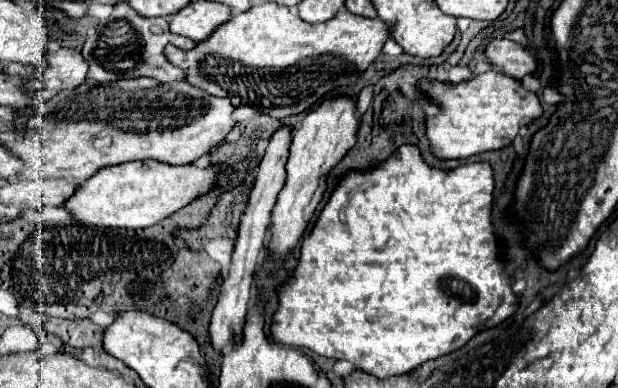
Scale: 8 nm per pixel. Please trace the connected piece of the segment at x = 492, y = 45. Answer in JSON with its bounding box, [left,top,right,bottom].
[485,38,537,80]

